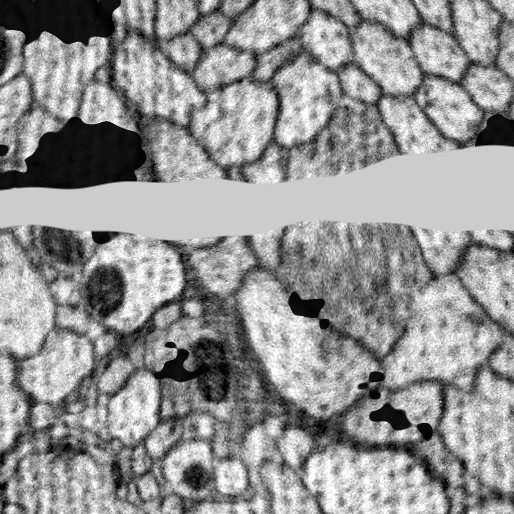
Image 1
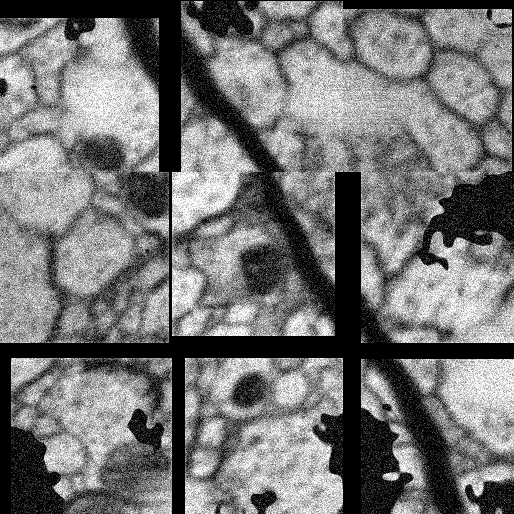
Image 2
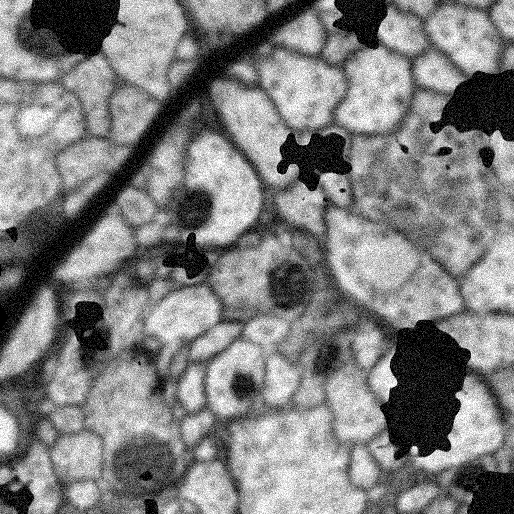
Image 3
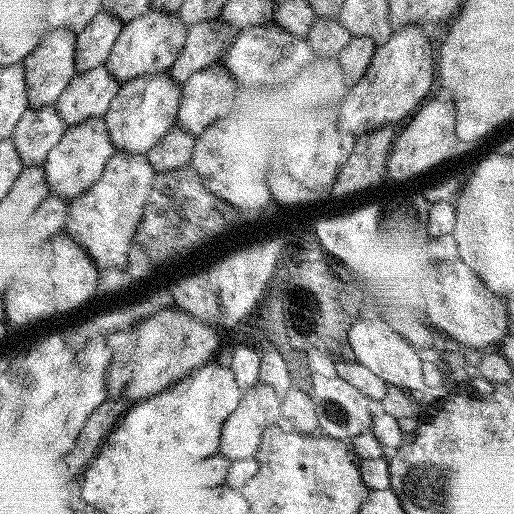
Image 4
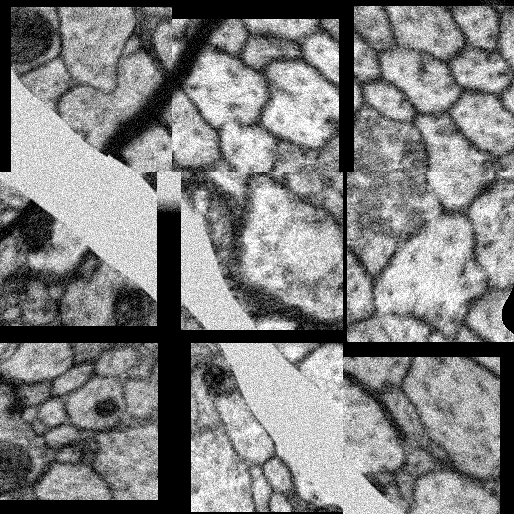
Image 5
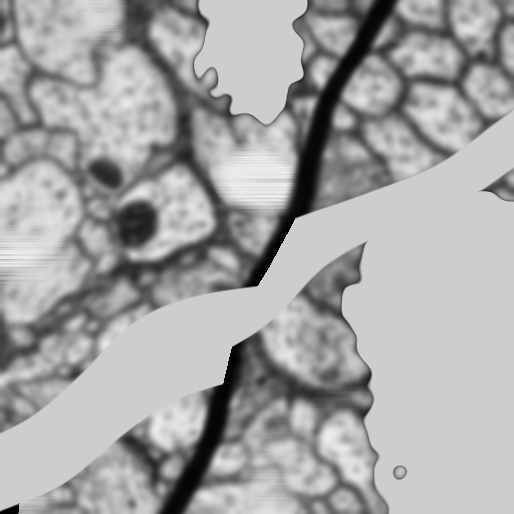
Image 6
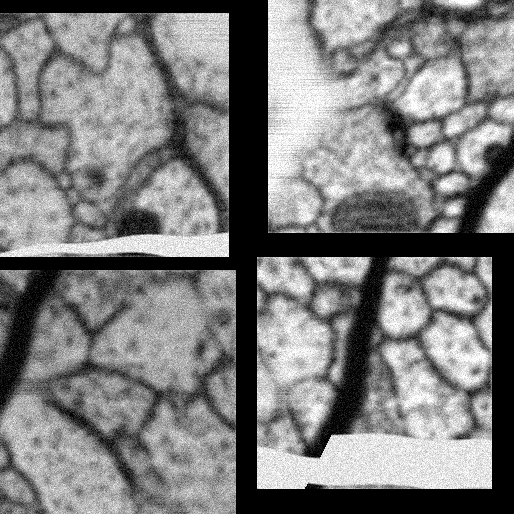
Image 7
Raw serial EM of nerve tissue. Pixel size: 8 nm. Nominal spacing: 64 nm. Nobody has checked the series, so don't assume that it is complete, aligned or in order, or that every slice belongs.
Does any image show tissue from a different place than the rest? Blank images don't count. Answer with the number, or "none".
none

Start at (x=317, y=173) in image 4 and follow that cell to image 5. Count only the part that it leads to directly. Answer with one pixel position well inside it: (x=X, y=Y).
(x=224, y=88)

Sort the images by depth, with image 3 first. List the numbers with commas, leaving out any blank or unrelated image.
3, 5, 7, 6, 1, 2, 4

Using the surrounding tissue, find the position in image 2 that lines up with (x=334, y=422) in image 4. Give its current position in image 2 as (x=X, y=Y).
(x=254, y=397)

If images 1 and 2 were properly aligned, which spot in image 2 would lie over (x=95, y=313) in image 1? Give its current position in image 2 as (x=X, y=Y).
(x=136, y=212)

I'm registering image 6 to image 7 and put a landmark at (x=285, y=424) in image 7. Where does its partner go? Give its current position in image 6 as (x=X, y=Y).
(x=272, y=221)

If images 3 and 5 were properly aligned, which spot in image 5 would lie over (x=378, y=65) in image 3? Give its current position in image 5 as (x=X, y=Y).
(x=312, y=90)

